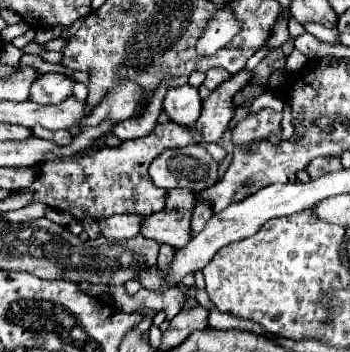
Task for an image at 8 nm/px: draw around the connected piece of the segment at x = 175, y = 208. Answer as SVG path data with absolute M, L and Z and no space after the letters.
M177 189L169 191L167 207L155 215L143 217L141 235L147 239L155 239L157 243L167 243L173 247L183 247L189 243L191 233L191 215L195 193Z

